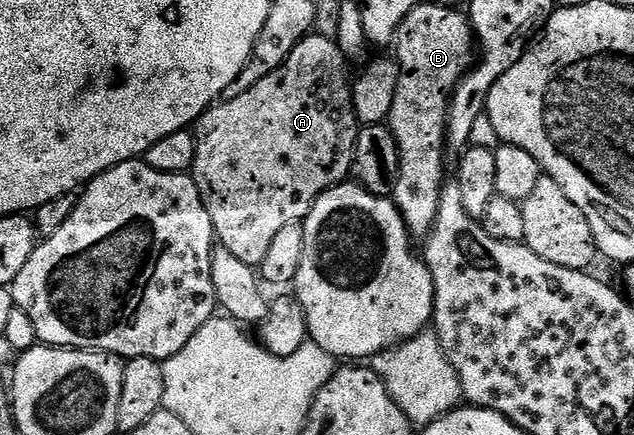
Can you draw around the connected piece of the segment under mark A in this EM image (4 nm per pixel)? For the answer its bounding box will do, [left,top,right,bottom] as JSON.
[191,33,362,268]

